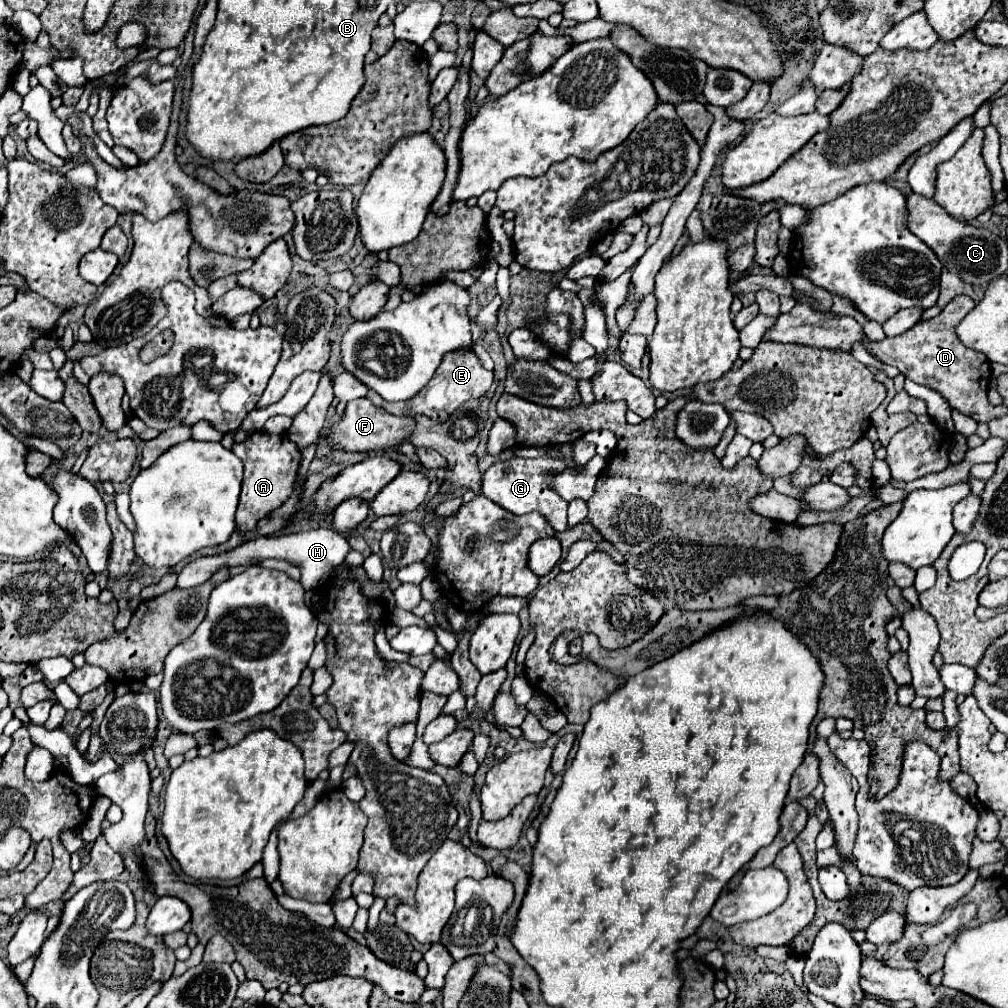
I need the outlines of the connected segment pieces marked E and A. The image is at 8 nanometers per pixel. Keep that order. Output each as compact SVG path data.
M467 347L467 349L451 351L449 355L445 355L445 359L439 363L433 379L431 379L431 381L427 383L427 387L421 389L419 395L415 395L413 399L403 401L403 403L387 403L387 401L381 399L375 391L369 391L369 393L367 393L367 399L369 399L373 405L385 409L385 411L391 413L391 415L411 417L415 414L426 415L425 412L427 412L427 416L438 420L438 415L442 415L441 417L443 417L446 413L450 416L450 414L457 409L457 405L461 407L461 405L469 399L485 395L485 393L489 391L491 383L493 383L493 371L487 371L487 369L481 365L481 361L477 359L477 355L473 353L473 349Z
M265 431L253 433L245 443L235 443L231 451L243 461L245 467L241 499L237 509L237 527L239 531L253 531L257 521L281 507L293 495L295 483L299 481L301 453L287 439L287 435L269 435Z

